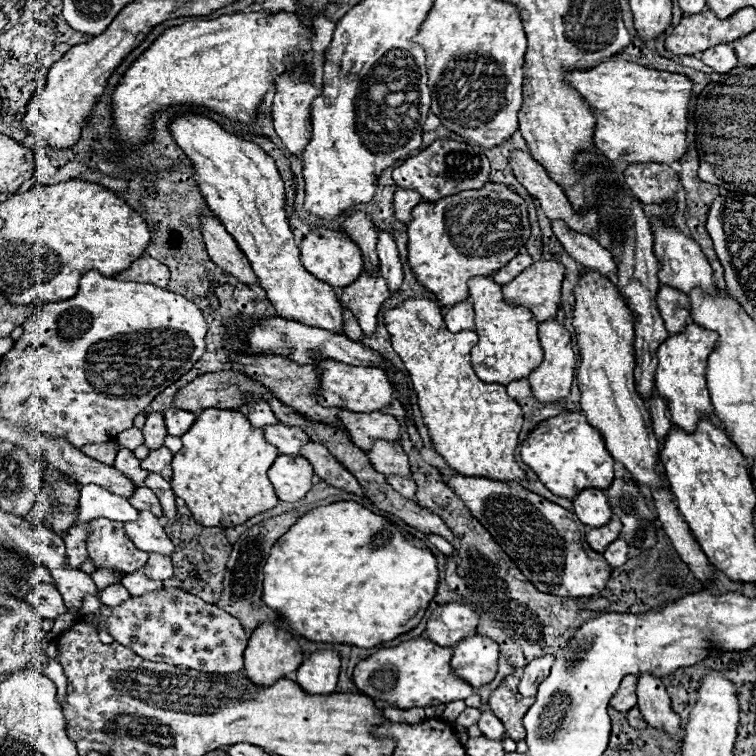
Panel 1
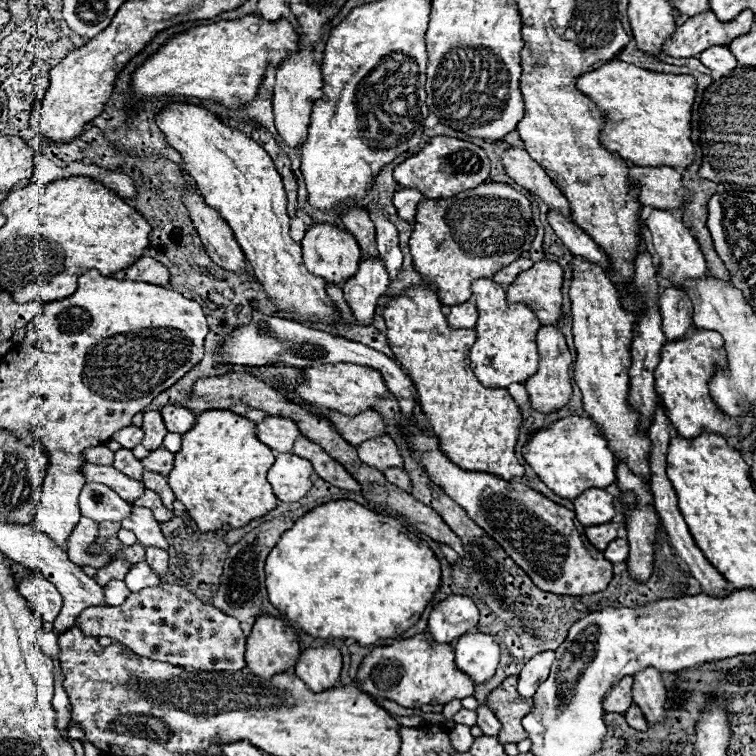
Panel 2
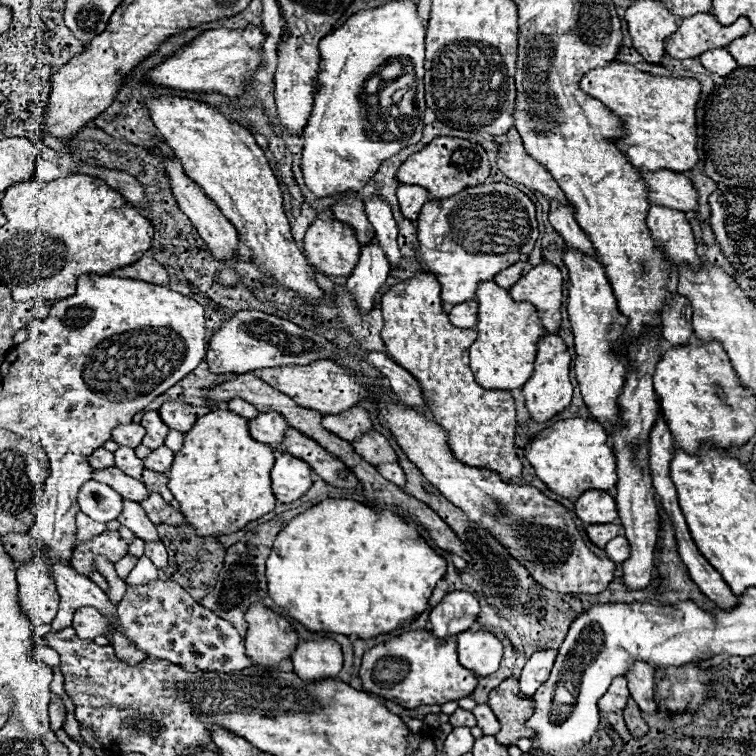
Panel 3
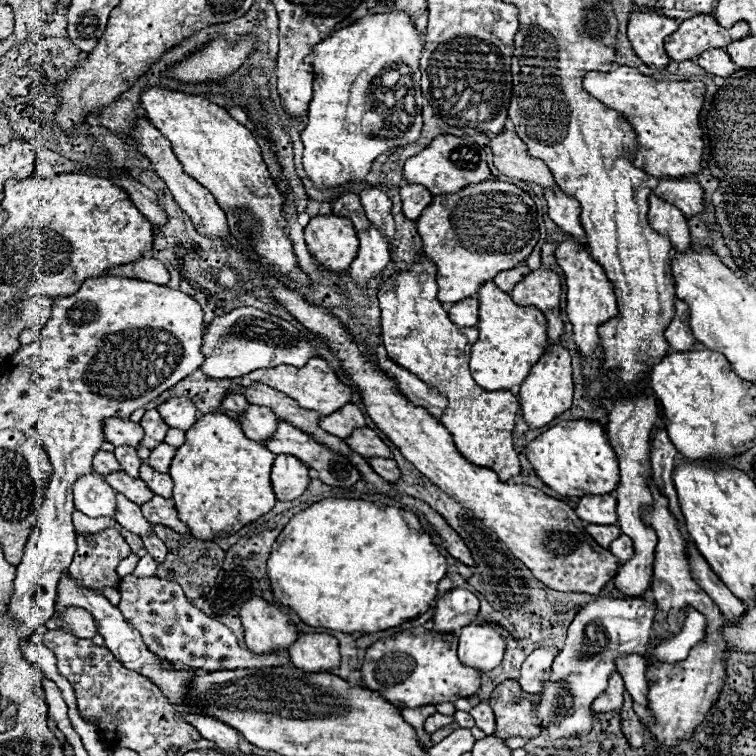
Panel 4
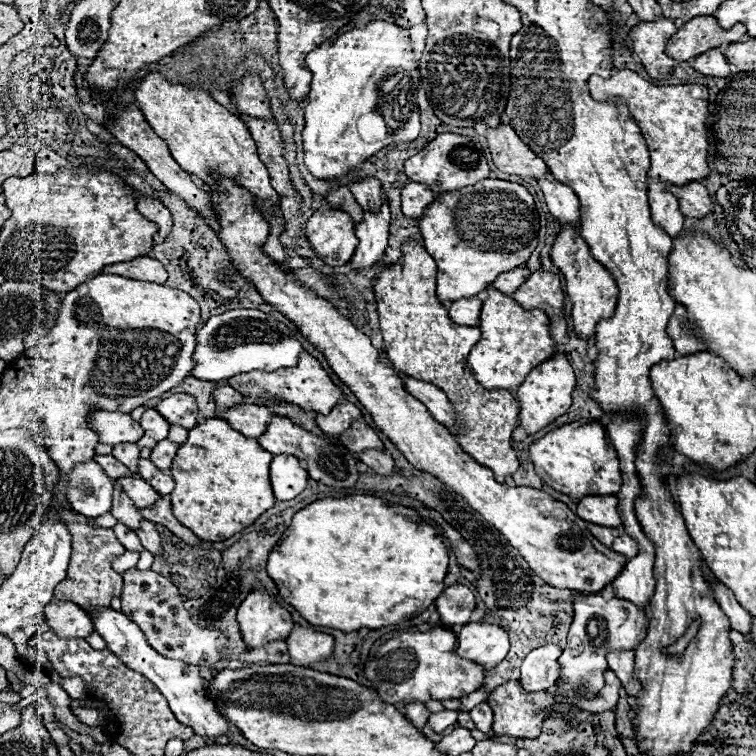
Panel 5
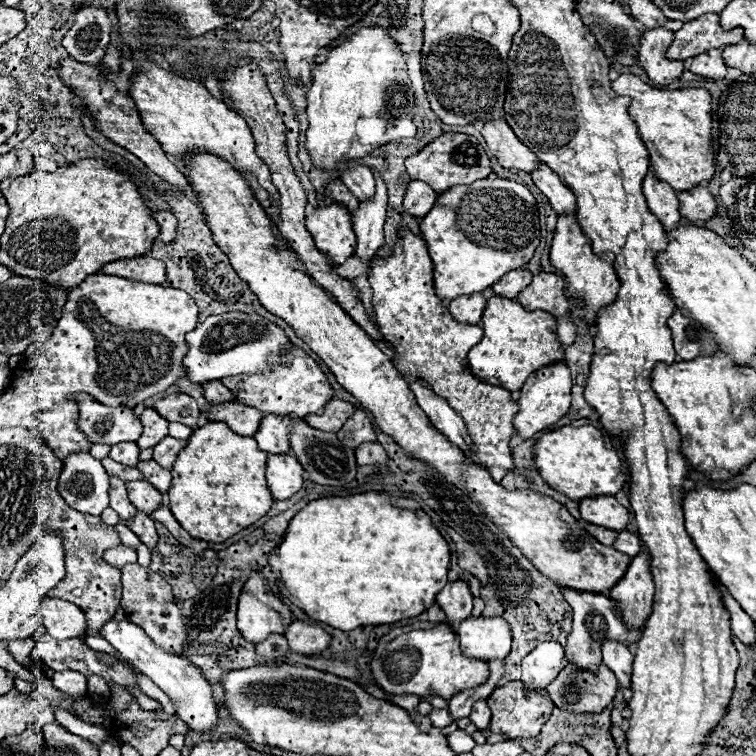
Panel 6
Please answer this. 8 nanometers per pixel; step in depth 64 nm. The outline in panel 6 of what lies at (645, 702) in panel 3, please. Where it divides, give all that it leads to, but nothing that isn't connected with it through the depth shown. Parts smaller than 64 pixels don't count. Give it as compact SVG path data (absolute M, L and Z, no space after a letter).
M604 642L602 654L604 654L604 664L616 674L618 682L624 688L632 688L630 676L632 676L634 654L624 644L620 644L620 642Z

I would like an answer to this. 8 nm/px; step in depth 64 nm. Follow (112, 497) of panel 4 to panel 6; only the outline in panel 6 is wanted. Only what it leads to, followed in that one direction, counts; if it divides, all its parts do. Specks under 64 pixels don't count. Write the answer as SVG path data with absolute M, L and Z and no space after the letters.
M72 454L66 458L58 492L66 504L82 514L100 516L108 508L110 476L100 460L90 454Z

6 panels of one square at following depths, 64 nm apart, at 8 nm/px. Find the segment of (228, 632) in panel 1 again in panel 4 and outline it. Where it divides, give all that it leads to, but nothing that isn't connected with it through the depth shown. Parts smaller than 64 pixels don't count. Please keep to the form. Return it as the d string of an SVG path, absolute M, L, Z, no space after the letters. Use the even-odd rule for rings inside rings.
M128 574L120 582L120 594L122 600L118 608L124 614L124 620L134 630L140 632L144 646L158 658L164 658L174 664L198 668L198 670L208 670L208 672L282 666L288 662L286 650L278 650L276 654L268 654L268 656L256 656L246 648L242 648L236 636L232 634L232 630L228 630L228 626L224 626L216 618L206 616L202 610L192 606L184 590L172 580L164 580L156 576L136 578ZM72 606L64 612L62 618L62 630L76 634L78 638L94 638L96 636L96 620L92 618L92 614L88 614L88 610Z

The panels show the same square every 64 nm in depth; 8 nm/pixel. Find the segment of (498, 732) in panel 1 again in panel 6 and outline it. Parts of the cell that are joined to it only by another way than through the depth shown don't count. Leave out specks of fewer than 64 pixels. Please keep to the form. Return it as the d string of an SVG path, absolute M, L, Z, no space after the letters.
M478 700L478 702L472 706L472 712L470 712L468 718L476 724L476 728L478 728L480 732L484 732L484 730L488 728L488 724L490 724L490 708L488 708L486 700Z

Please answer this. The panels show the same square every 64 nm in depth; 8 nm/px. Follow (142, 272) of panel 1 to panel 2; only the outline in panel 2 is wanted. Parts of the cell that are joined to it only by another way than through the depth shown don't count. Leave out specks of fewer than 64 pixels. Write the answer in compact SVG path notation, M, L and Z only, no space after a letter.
M142 256L130 268L116 272L114 278L118 278L118 280L142 280L142 282L148 282L148 284L166 286L170 274L168 274L168 268L164 264L156 262L154 258Z

